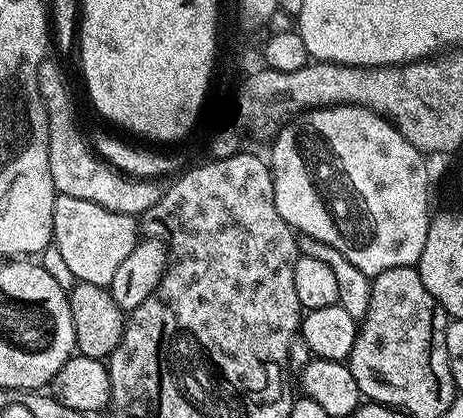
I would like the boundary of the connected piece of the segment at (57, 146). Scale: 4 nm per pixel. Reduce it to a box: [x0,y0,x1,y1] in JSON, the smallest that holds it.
[37,60,163,216]

